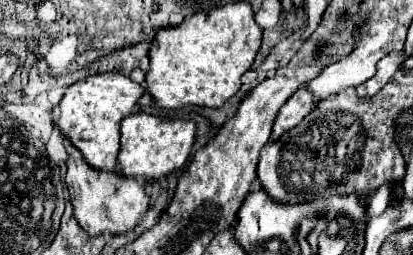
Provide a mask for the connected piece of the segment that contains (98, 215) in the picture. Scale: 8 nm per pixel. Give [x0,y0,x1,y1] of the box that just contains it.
[64,140,150,238]

